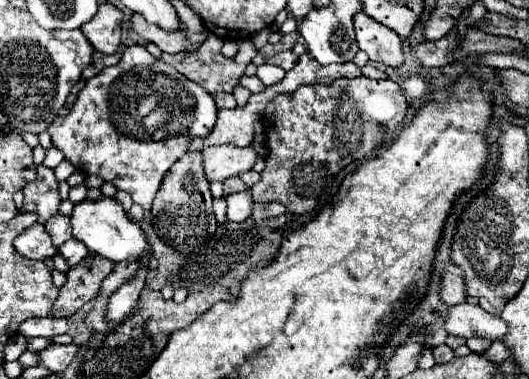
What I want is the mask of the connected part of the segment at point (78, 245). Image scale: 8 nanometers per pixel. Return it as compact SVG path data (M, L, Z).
M68 240L68 242L64 242L60 248L60 254L62 254L62 258L70 264L70 266L74 266L74 264L80 264L86 256L88 256L88 250L86 250L86 246L82 244L82 242L78 242L78 240Z

